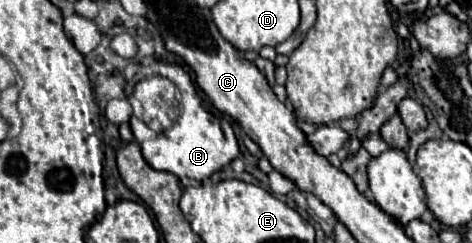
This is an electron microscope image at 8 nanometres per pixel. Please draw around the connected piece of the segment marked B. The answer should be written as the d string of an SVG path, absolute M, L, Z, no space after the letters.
M155 61L151 67L141 67L141 71L135 77L139 81L139 79L145 79L149 75L163 75L163 77L167 77L169 81L173 81L177 85L177 89L183 95L183 109L181 109L179 121L175 125L171 125L169 129L161 131L161 133L149 131L137 117L131 119L131 127L133 127L135 139L139 141L139 145L143 149L145 161L153 169L169 171L169 173L177 175L179 179L187 177L187 179L201 181L201 179L211 177L213 173L221 171L225 165L229 165L233 159L239 157L239 145L227 145L227 139L225 139L223 129L219 125L219 119L203 107L201 97L195 91L195 85L193 85L191 77L189 77L189 73L181 65Z

